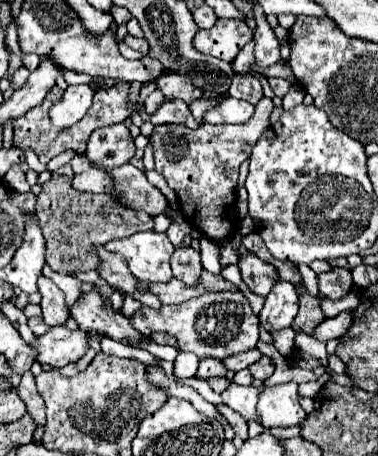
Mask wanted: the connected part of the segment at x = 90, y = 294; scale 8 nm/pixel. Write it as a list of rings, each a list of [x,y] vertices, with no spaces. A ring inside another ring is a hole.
[[[84,283],[80,287],[80,297],[74,301],[70,311],[80,329],[104,331],[108,337],[116,341],[124,337],[132,343],[146,339],[140,333],[134,333],[134,329],[130,329],[130,321],[124,315],[114,313],[110,305],[106,305],[102,295],[96,291],[94,283]]]

